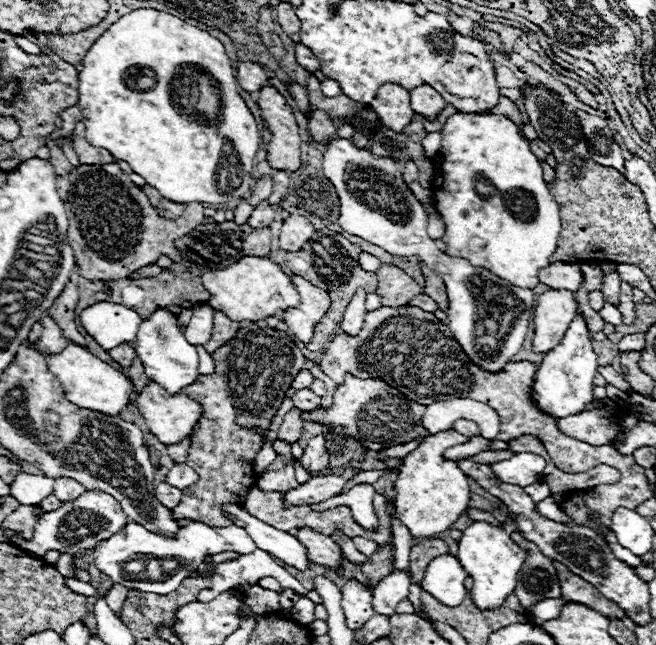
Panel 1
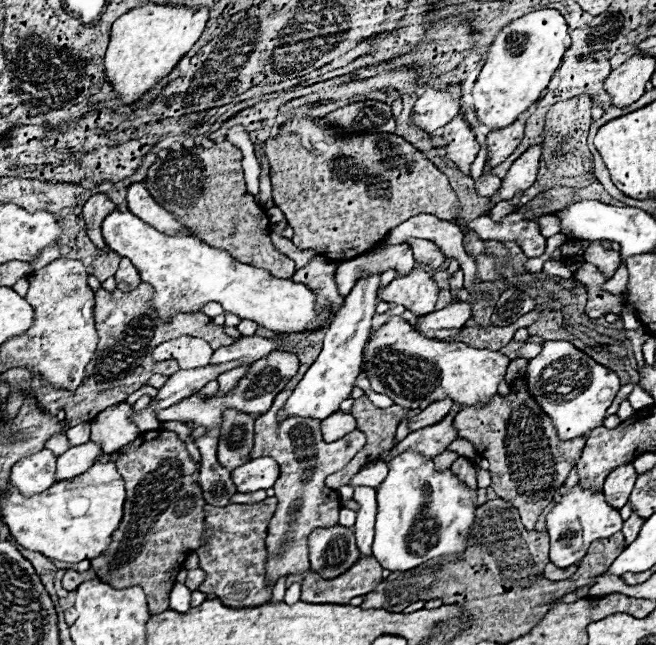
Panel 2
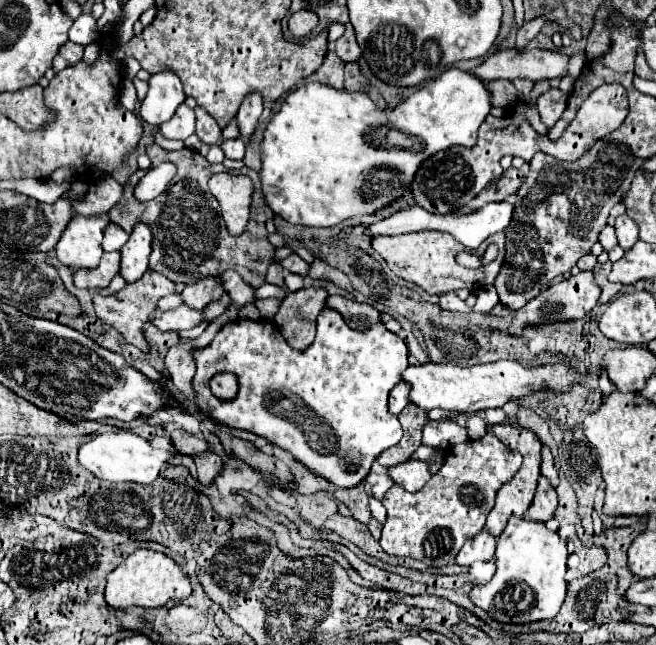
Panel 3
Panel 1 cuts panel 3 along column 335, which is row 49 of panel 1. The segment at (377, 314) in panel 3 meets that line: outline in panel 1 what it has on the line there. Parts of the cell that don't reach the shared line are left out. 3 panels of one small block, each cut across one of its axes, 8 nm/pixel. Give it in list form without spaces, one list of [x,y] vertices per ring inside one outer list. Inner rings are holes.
[[[296,44],[296,60],[300,62],[300,66],[304,66],[308,72],[316,72],[320,70],[320,64],[318,64],[318,58],[312,54],[310,48],[306,48],[304,44]]]

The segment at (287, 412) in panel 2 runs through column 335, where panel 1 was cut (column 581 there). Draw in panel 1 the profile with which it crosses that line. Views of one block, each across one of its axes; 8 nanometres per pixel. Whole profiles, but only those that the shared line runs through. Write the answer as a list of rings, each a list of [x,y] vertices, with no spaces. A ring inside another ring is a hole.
[[[578,314],[576,320],[570,324],[564,340],[552,352],[548,352],[544,356],[542,364],[538,364],[532,398],[538,402],[538,406],[544,412],[548,412],[556,418],[580,414],[594,400],[592,380],[594,380],[596,372],[598,372],[598,356],[592,350],[592,340],[590,340],[586,322],[584,322],[582,314]]]

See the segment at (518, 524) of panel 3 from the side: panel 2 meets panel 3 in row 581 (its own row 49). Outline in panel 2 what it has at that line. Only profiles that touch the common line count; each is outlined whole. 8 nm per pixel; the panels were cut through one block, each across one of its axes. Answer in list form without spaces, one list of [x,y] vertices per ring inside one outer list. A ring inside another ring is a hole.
[[[542,8],[510,22],[492,42],[482,72],[472,88],[478,118],[490,130],[512,124],[546,90],[568,48],[568,26],[558,10]]]

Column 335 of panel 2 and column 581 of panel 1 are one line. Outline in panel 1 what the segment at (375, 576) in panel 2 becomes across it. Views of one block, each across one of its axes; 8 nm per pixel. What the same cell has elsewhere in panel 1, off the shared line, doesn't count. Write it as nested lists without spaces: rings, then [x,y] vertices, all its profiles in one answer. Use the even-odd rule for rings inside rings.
[[[554,562],[556,564],[556,572],[558,572],[558,580],[560,580],[560,588],[562,588],[562,598],[568,602],[578,602],[584,604],[588,608],[594,608],[596,612],[608,616],[608,618],[626,618],[626,614],[612,604],[612,600],[604,598],[596,588],[592,588],[592,584],[588,584],[584,578],[574,576],[564,564]]]

